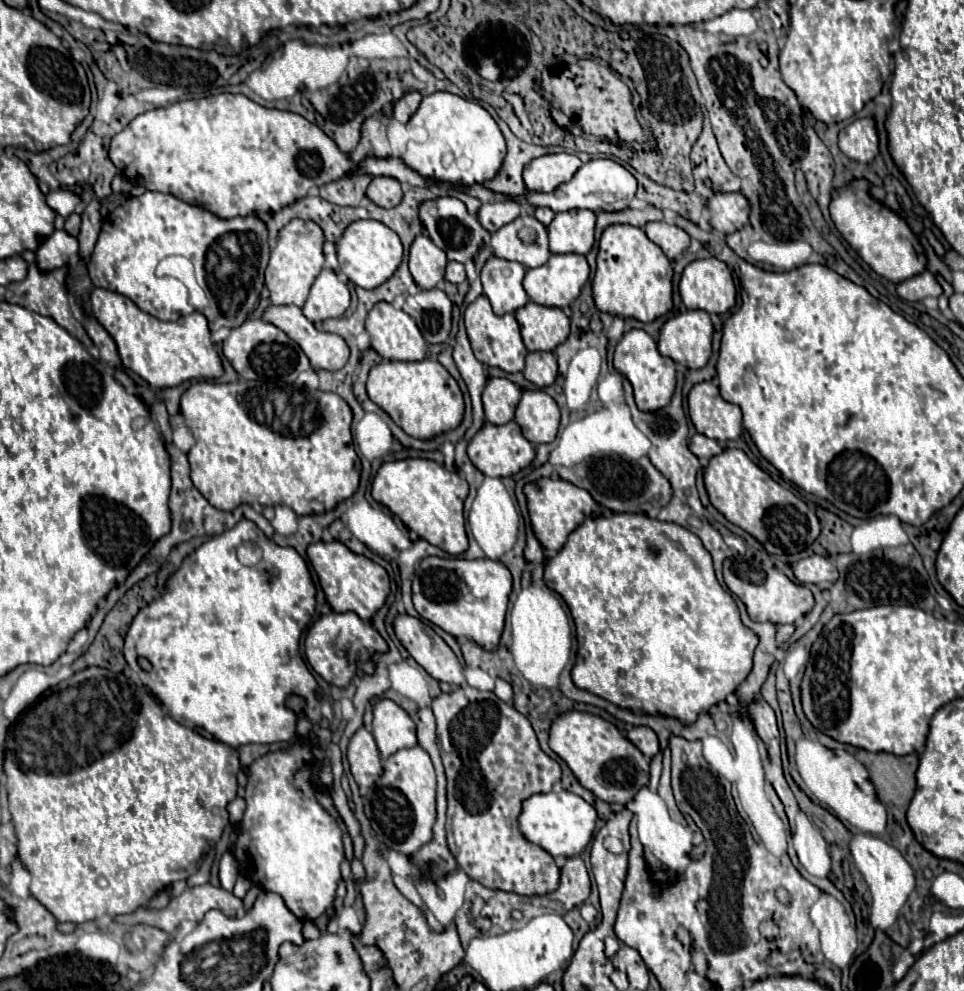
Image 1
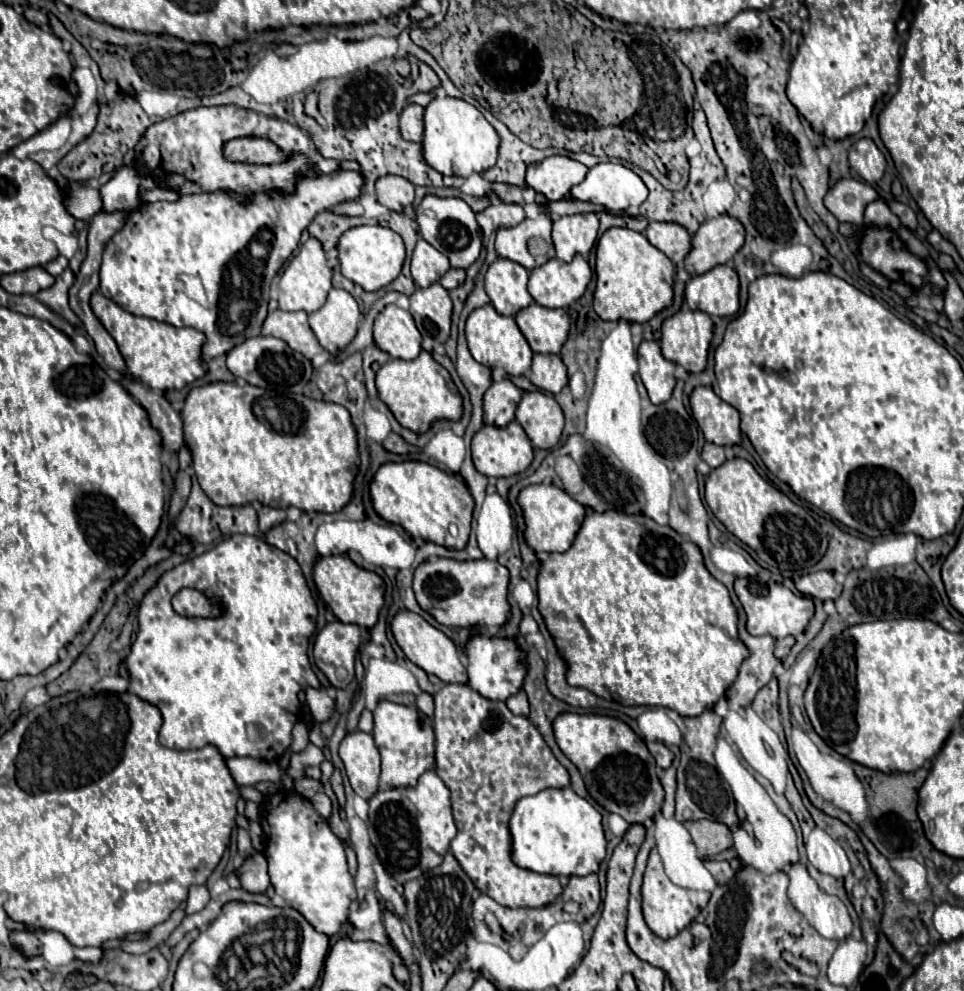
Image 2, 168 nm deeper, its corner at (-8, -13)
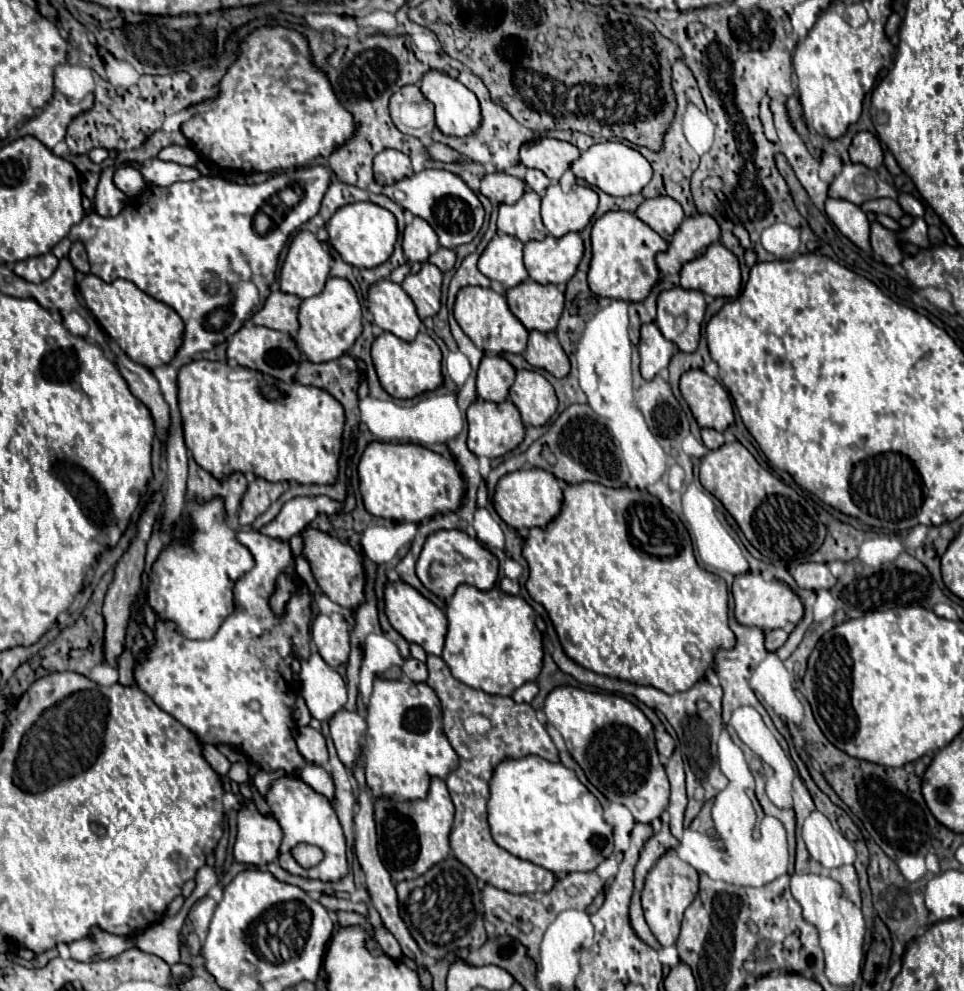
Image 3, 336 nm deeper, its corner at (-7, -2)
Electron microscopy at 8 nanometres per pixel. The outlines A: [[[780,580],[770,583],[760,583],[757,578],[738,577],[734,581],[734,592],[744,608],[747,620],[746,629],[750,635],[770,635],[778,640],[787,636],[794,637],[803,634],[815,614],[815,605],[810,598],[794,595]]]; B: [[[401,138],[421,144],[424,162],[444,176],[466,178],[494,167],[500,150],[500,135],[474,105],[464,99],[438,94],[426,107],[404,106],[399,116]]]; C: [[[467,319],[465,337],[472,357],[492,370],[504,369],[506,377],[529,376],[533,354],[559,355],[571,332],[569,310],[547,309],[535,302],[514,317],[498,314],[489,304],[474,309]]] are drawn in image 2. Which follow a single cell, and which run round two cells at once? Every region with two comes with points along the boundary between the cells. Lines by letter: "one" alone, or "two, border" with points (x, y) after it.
A: one
B: two, border (425, 107), (422, 117), (423, 131), (421, 143)
C: two, border (514, 317), (519, 330), (533, 353)

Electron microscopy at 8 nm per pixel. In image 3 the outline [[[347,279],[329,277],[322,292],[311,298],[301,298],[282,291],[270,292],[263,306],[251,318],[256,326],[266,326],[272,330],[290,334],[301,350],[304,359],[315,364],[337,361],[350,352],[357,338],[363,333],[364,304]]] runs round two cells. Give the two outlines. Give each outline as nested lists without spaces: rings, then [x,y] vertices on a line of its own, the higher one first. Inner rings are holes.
[[[329,277],[322,292],[311,298],[304,298],[299,306],[297,320],[299,328],[293,337],[304,359],[315,364],[337,361],[350,352],[357,338],[363,333],[364,304],[347,279]]]
[[[282,291],[270,292],[263,308],[252,316],[251,322],[256,326],[286,332],[292,337],[299,328],[297,316],[300,304],[301,298],[298,296]]]

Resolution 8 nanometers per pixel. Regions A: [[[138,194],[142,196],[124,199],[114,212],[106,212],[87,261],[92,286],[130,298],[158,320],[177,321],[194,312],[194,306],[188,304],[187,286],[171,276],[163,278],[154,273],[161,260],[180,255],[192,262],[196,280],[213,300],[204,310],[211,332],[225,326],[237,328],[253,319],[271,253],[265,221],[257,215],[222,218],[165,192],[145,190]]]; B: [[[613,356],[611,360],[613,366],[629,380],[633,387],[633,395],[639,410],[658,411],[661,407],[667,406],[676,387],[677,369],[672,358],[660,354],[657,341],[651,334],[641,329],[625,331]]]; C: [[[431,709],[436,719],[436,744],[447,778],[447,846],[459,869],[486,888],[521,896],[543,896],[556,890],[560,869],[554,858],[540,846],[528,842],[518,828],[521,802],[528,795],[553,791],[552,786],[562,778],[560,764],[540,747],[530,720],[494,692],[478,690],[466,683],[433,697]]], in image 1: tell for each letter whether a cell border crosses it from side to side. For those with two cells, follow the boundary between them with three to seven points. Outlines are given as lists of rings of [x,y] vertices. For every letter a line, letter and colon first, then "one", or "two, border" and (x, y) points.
A: one
B: one
C: one

